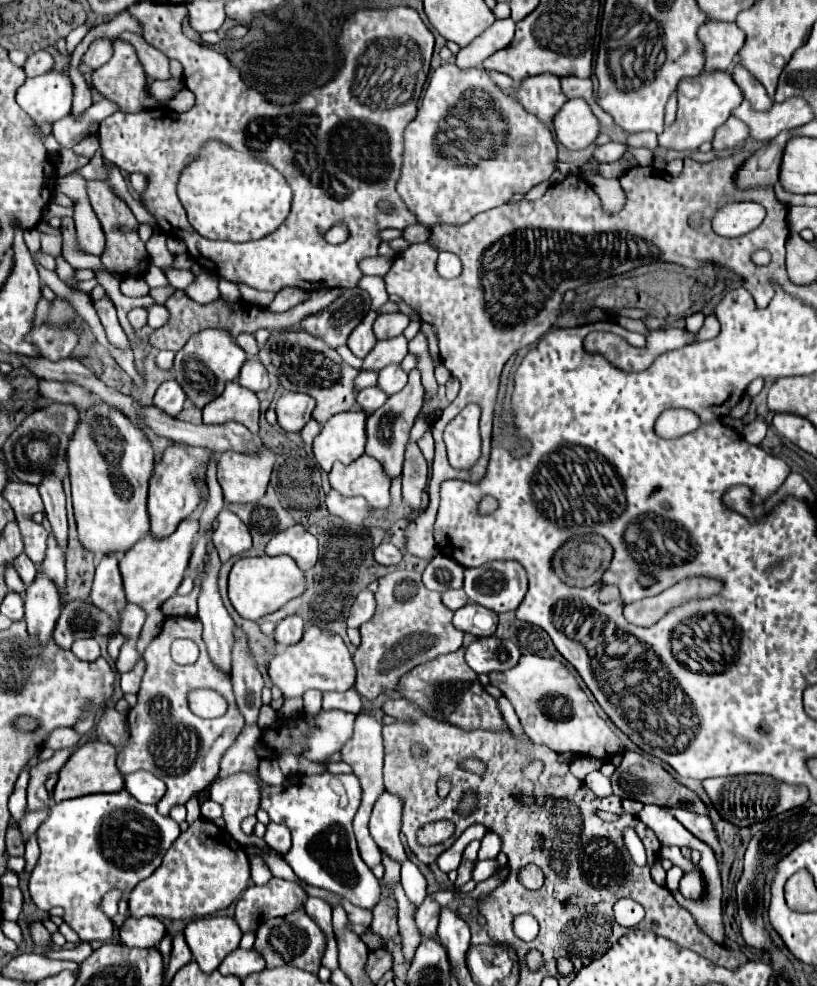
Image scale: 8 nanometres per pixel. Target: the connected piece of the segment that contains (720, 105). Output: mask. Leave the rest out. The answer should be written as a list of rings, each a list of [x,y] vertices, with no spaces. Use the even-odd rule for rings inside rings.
[[[700,73],[692,79],[682,79],[678,85],[678,115],[676,121],[658,135],[658,143],[664,149],[682,153],[694,153],[706,141],[712,141],[714,129],[726,123],[732,109],[742,103],[742,91],[736,89],[730,73]]]

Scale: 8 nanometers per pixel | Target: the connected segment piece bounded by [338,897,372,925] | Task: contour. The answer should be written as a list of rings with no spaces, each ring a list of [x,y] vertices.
[[[338,897],[338,901],[344,907],[344,911],[348,913],[348,919],[352,923],[364,923],[364,925],[372,923],[372,911],[364,911],[360,907],[352,907],[352,903],[346,903],[346,899],[340,899],[340,897]]]

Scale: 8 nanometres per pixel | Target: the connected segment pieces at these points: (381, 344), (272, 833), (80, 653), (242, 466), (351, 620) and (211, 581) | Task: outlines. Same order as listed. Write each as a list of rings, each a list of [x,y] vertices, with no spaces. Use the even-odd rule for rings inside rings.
[[[404,335],[378,341],[376,347],[366,355],[360,371],[380,371],[388,365],[400,365],[408,353],[408,339]]]
[[[270,823],[266,827],[264,841],[268,843],[268,847],[272,847],[278,853],[288,853],[290,851],[290,845],[292,845],[290,831],[284,825],[276,825],[276,823]]]
[[[76,639],[76,643],[72,643],[72,653],[76,653],[78,659],[84,661],[94,661],[100,657],[100,647],[94,639]]]
[[[264,445],[258,455],[238,455],[226,451],[218,459],[218,483],[224,491],[226,503],[256,503],[264,497],[270,473],[274,467],[274,453]]]
[[[370,589],[360,591],[360,595],[356,597],[356,601],[354,601],[352,609],[350,609],[350,615],[348,615],[348,627],[358,629],[362,623],[366,623],[366,621],[372,619],[374,611],[376,611],[374,593]]]
[[[212,551],[210,557],[204,561],[204,565],[198,569],[202,573],[202,593],[200,593],[200,599],[198,599],[198,619],[202,621],[204,625],[204,633],[202,633],[202,639],[208,647],[208,655],[212,659],[212,663],[226,675],[230,675],[232,671],[232,645],[234,645],[234,621],[232,617],[228,615],[222,599],[220,599],[220,593],[218,593],[218,569],[220,569],[220,559],[218,559],[218,553]]]

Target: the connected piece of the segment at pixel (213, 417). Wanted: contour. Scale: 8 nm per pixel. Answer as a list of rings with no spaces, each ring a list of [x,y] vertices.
[[[236,381],[228,383],[224,393],[216,397],[202,411],[204,425],[222,425],[228,421],[240,423],[250,429],[250,433],[258,433],[258,417],[260,417],[260,401],[256,393],[240,387]]]

